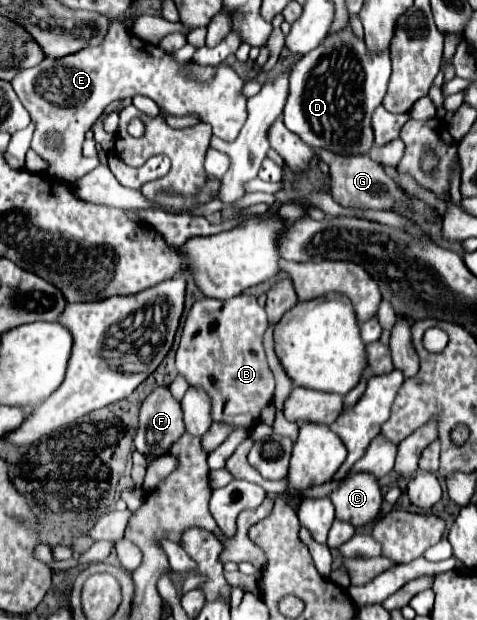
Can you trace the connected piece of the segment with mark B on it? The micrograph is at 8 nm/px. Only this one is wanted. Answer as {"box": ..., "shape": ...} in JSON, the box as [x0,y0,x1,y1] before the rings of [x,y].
{"box":[176,294,274,432],"shape":[[[240,294],[230,300],[216,300],[216,298],[202,298],[194,302],[184,330],[182,340],[176,350],[176,368],[178,374],[190,384],[206,390],[210,402],[212,402],[212,422],[224,422],[230,424],[232,430],[244,428],[246,432],[252,432],[254,426],[260,422],[262,410],[272,402],[274,398],[274,374],[268,368],[266,354],[264,354],[264,332],[268,328],[266,312],[256,302],[254,296]]]}

